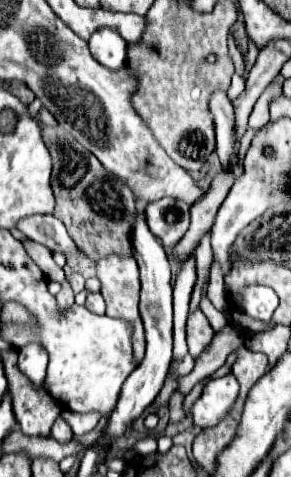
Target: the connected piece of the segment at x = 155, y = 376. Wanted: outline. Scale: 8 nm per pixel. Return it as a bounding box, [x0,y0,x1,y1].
[101,212,173,444]

